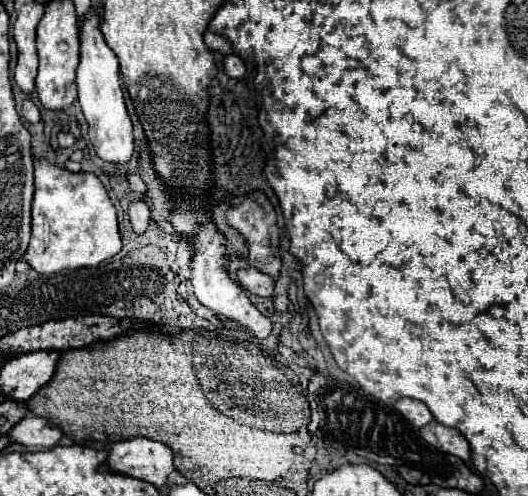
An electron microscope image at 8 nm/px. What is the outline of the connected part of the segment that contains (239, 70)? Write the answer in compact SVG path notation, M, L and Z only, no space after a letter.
M227 55L225 57L225 69L231 77L241 77L246 73L246 67L243 61L237 55Z

